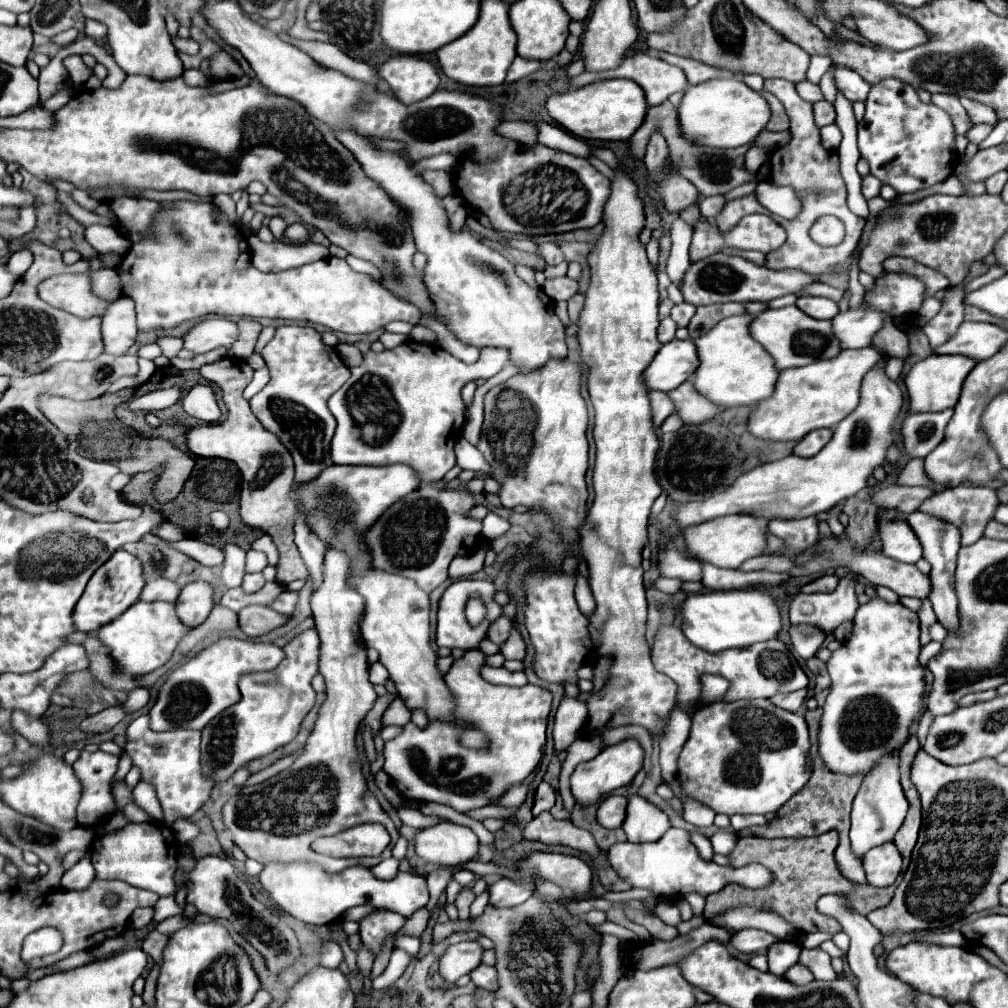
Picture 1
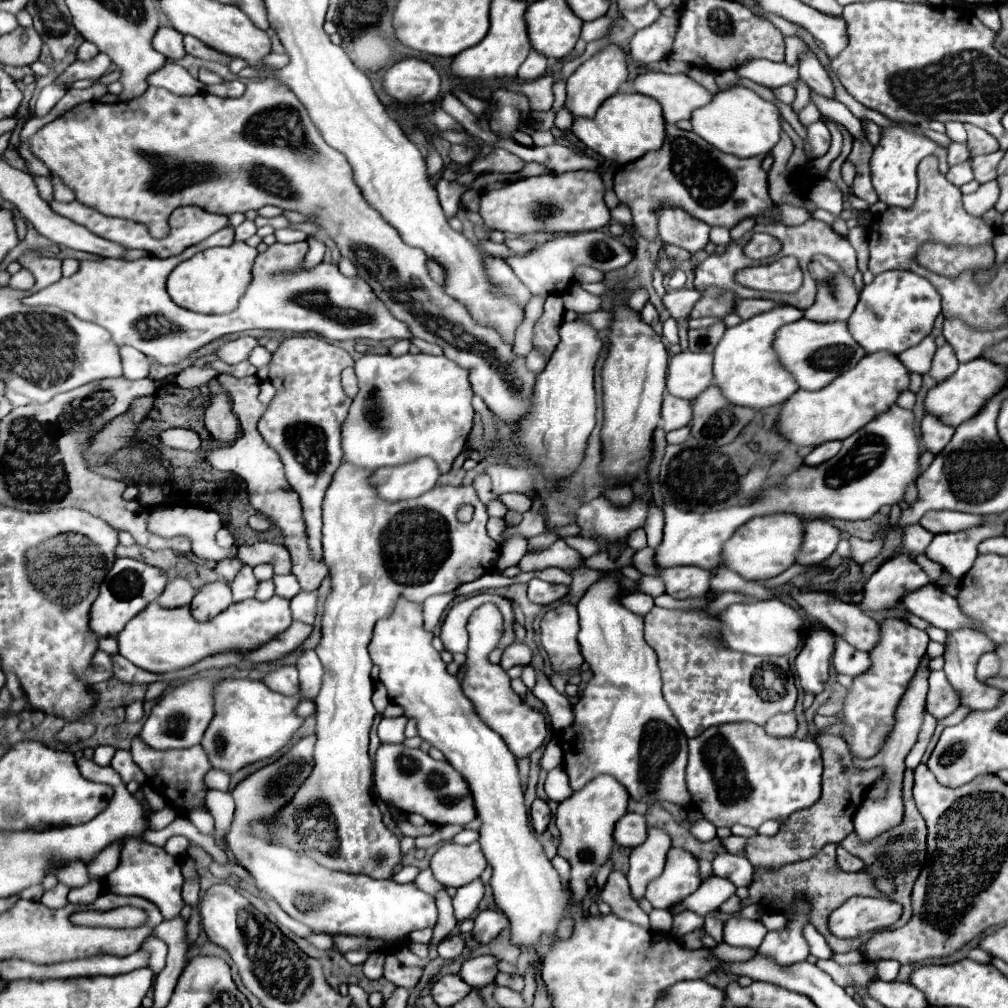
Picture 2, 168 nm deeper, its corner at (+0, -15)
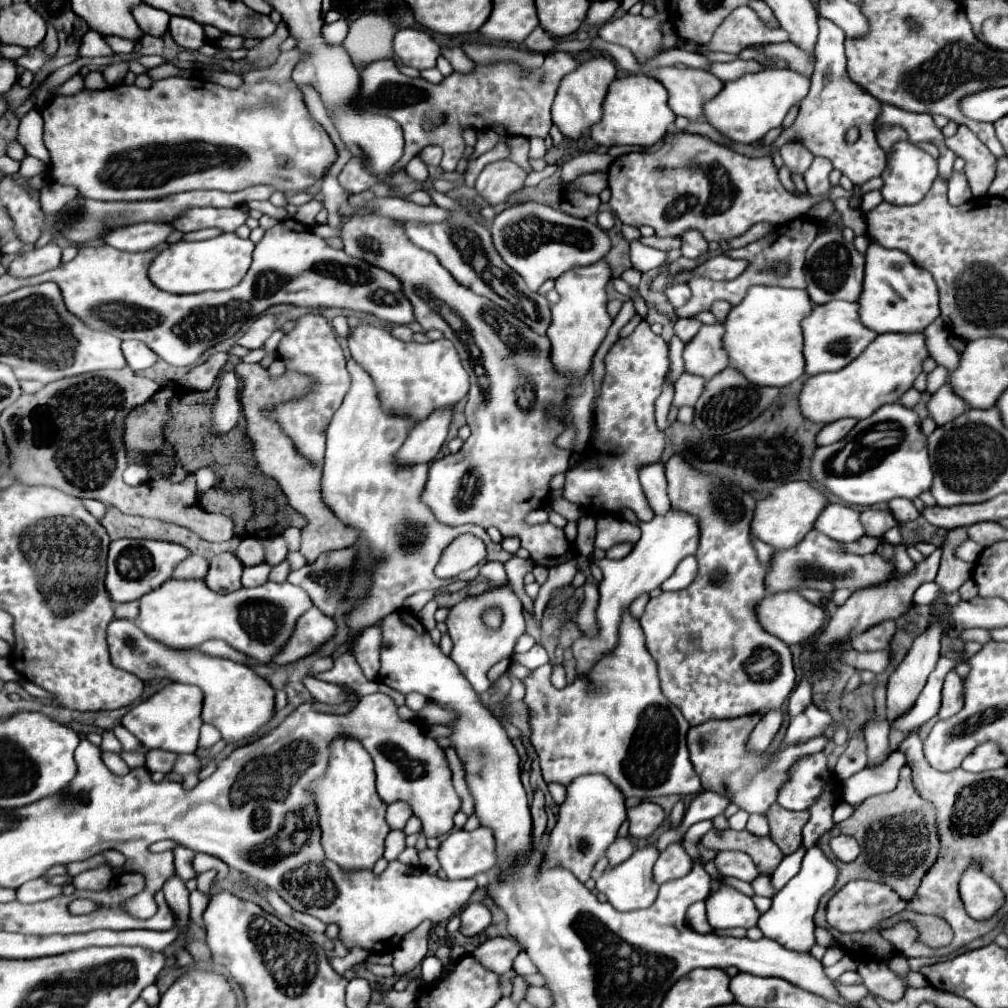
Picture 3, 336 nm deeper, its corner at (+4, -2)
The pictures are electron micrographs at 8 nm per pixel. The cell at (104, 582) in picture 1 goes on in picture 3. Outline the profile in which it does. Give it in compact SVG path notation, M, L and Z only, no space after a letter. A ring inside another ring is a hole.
M116 539L110 543L108 553L108 575L106 591L118 603L134 601L160 587L166 579L172 577L174 567L190 555L190 549L170 543L170 541L152 541L152 539Z

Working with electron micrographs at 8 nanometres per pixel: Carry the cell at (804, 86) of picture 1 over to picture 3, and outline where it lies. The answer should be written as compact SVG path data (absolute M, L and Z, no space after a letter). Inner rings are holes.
M736 59L736 61L730 61L730 63L712 63L708 71L726 83L726 81L738 79L740 75L760 71L760 65L758 65L756 61L742 61L742 59Z

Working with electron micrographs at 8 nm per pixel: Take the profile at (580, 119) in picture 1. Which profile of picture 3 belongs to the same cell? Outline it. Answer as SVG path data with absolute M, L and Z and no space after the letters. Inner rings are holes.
M626 75L618 77L610 83L606 101L604 101L604 115L602 119L590 127L590 137L598 145L614 147L652 147L666 135L670 123L674 123L676 115L668 107L668 93L666 87L648 75Z

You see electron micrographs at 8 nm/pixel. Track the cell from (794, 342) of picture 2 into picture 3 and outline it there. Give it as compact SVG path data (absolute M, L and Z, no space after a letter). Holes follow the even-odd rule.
M824 303L816 305L812 313L802 321L804 329L804 359L806 359L806 373L818 375L824 371L840 371L852 359L856 359L878 335L876 331L864 327L858 317L858 303Z

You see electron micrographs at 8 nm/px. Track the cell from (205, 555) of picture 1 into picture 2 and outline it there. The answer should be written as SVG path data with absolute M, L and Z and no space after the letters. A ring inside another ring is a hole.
M226 558L226 560L220 560L220 562L216 562L216 572L226 580L226 582L232 582L234 580L234 576L236 576L236 572L242 568L244 564L238 560L238 558Z

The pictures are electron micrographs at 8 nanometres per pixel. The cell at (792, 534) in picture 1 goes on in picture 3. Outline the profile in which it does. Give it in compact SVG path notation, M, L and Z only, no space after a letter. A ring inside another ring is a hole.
M830 503L818 517L814 529L844 543L856 541L866 535L864 525L860 523L860 511L842 503Z

